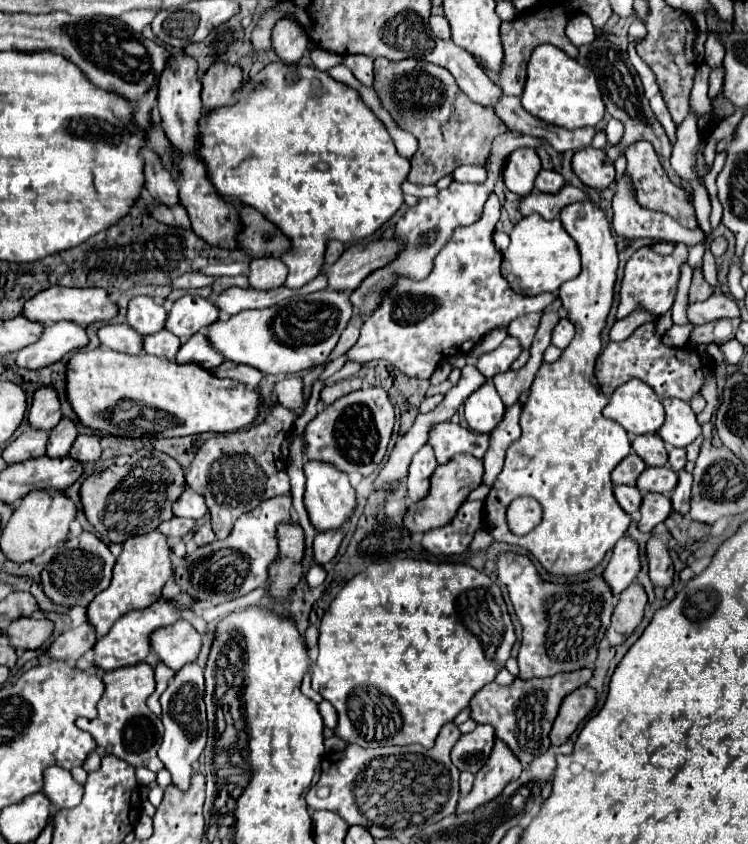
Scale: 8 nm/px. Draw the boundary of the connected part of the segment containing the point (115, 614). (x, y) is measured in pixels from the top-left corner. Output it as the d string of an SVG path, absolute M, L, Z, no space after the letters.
M160 531L146 533L124 541L122 553L114 565L114 577L106 591L96 595L96 599L88 605L88 621L94 625L96 633L102 637L110 631L110 627L132 609L150 607L154 601L162 597L162 589L168 579L172 579L172 547L168 539L160 535Z

